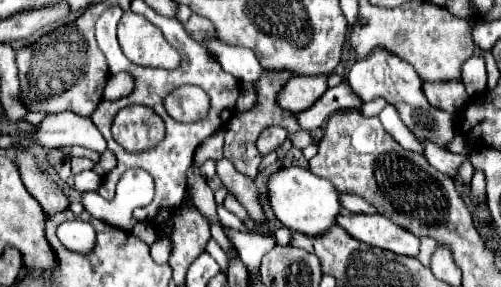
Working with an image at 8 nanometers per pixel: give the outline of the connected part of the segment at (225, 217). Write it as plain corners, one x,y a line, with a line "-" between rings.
218,204
216,212
218,212
218,218
220,218
220,222
222,222
224,226
230,226
230,228
234,228
234,230
238,230
238,232
250,232
250,230
244,226
244,222
240,222
240,220
238,220
232,212
228,212
222,204

